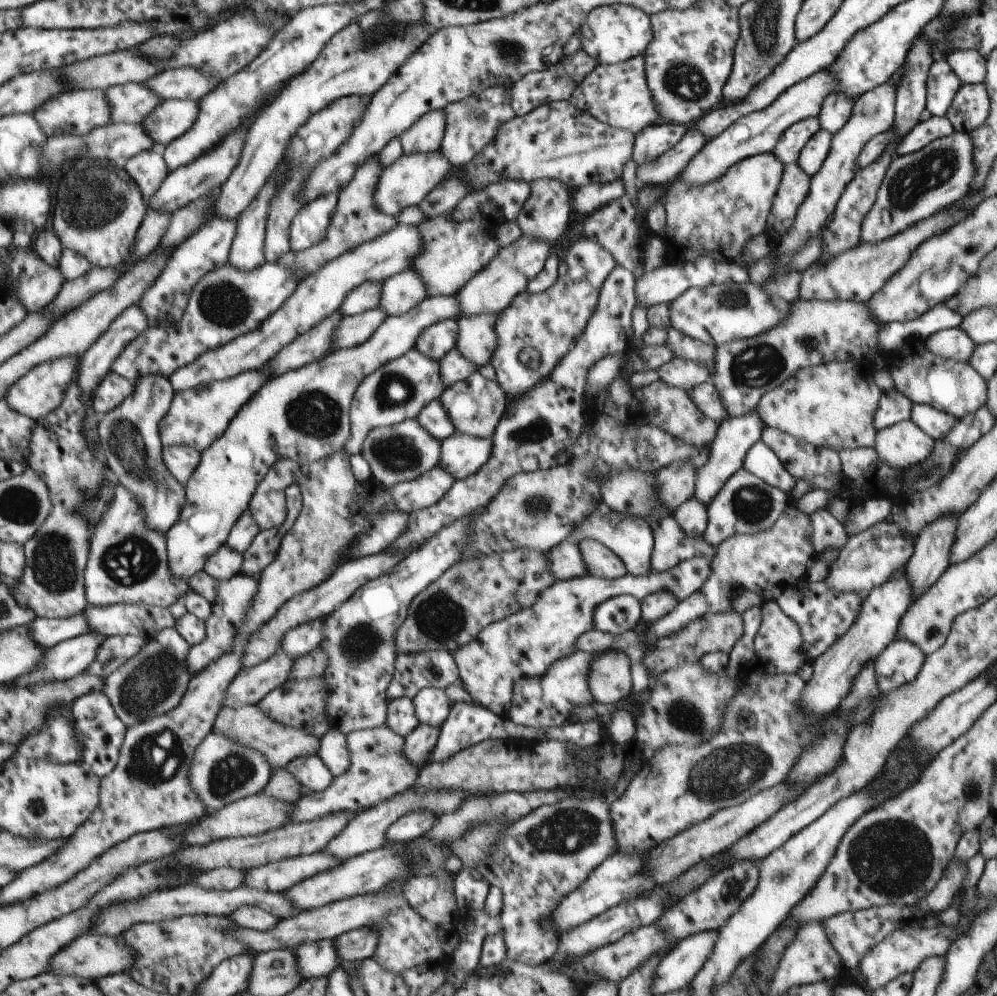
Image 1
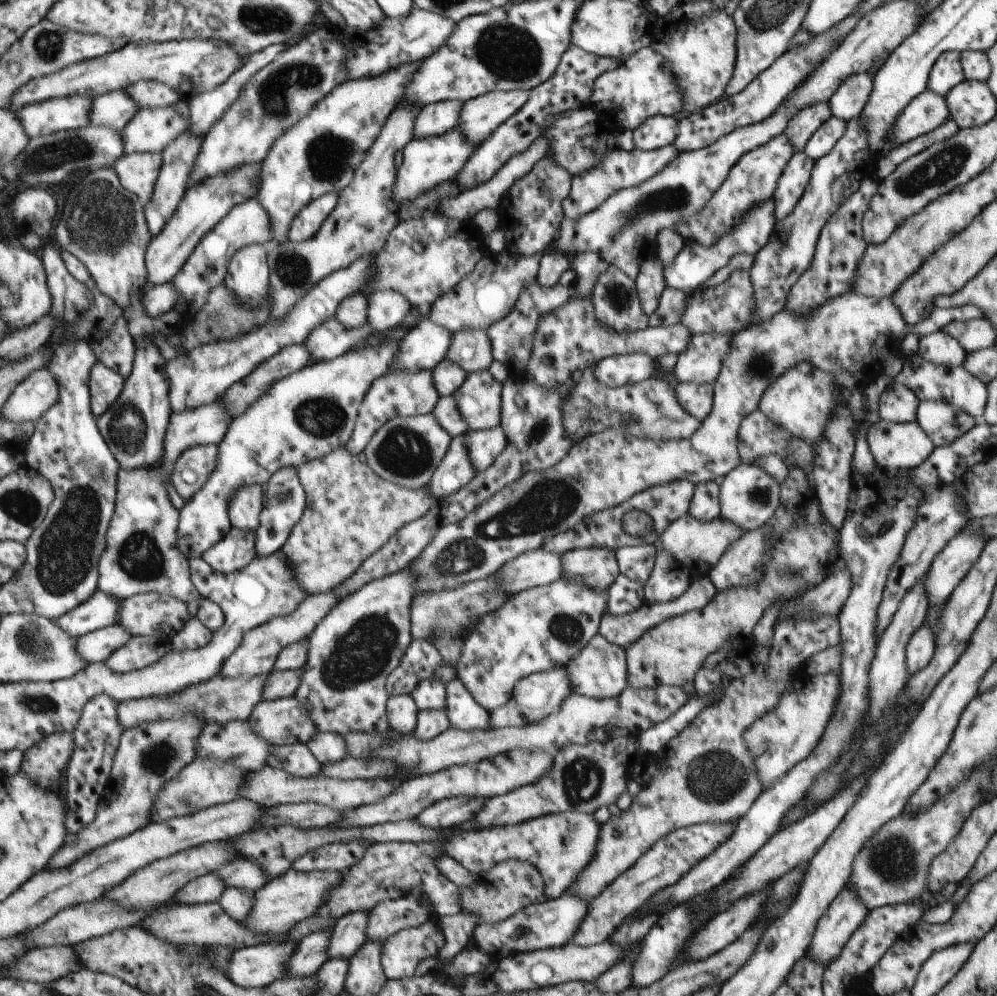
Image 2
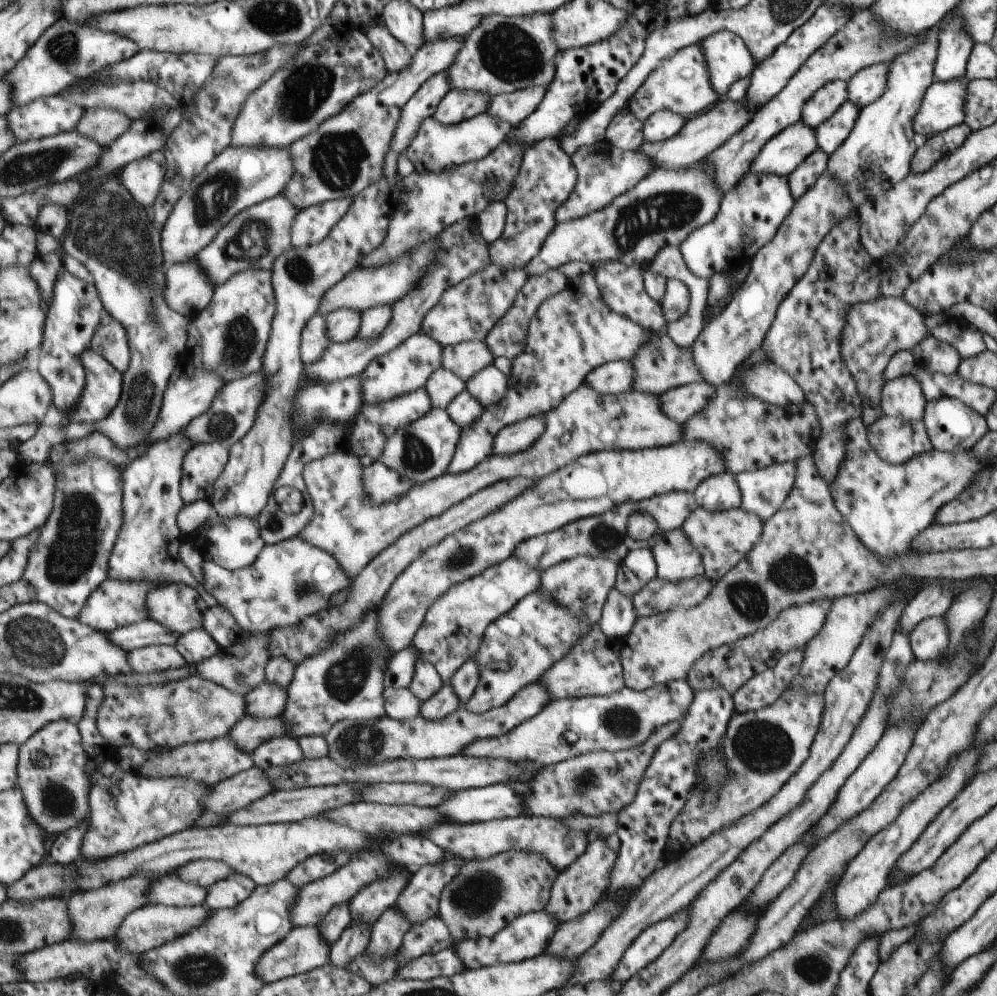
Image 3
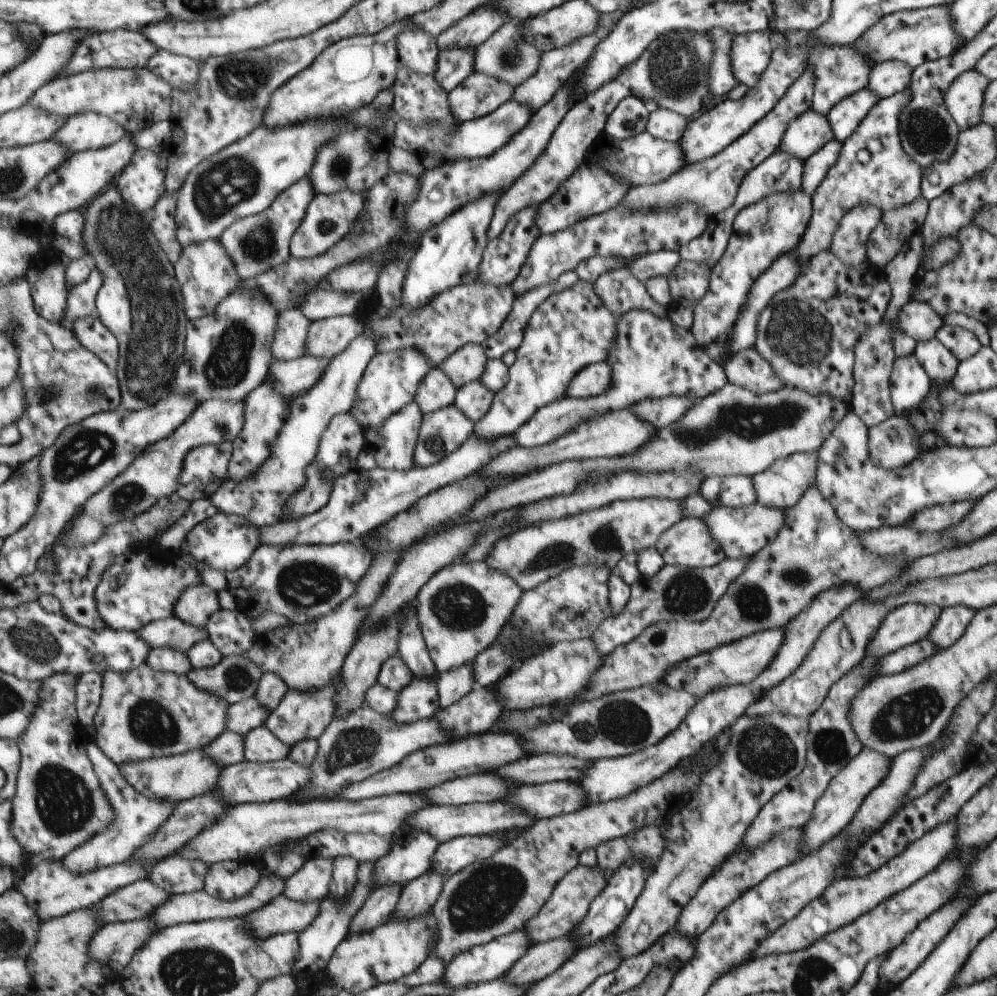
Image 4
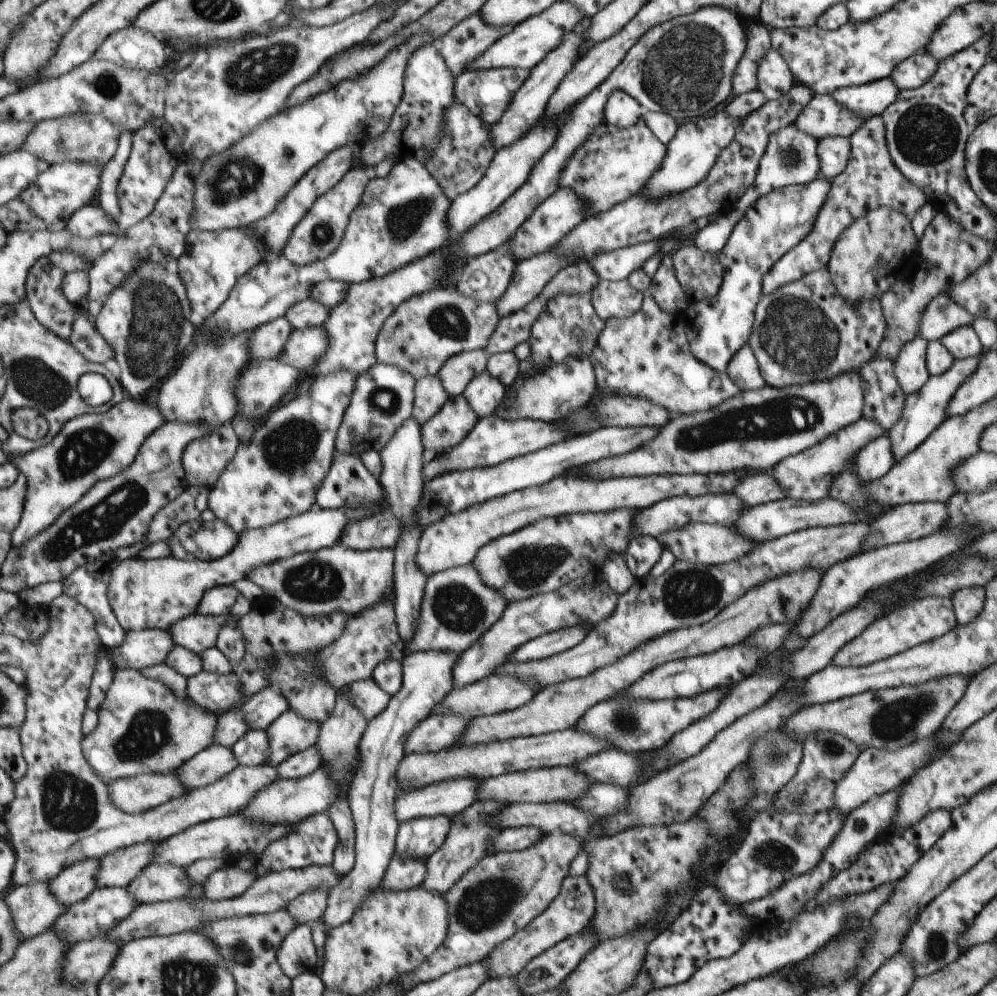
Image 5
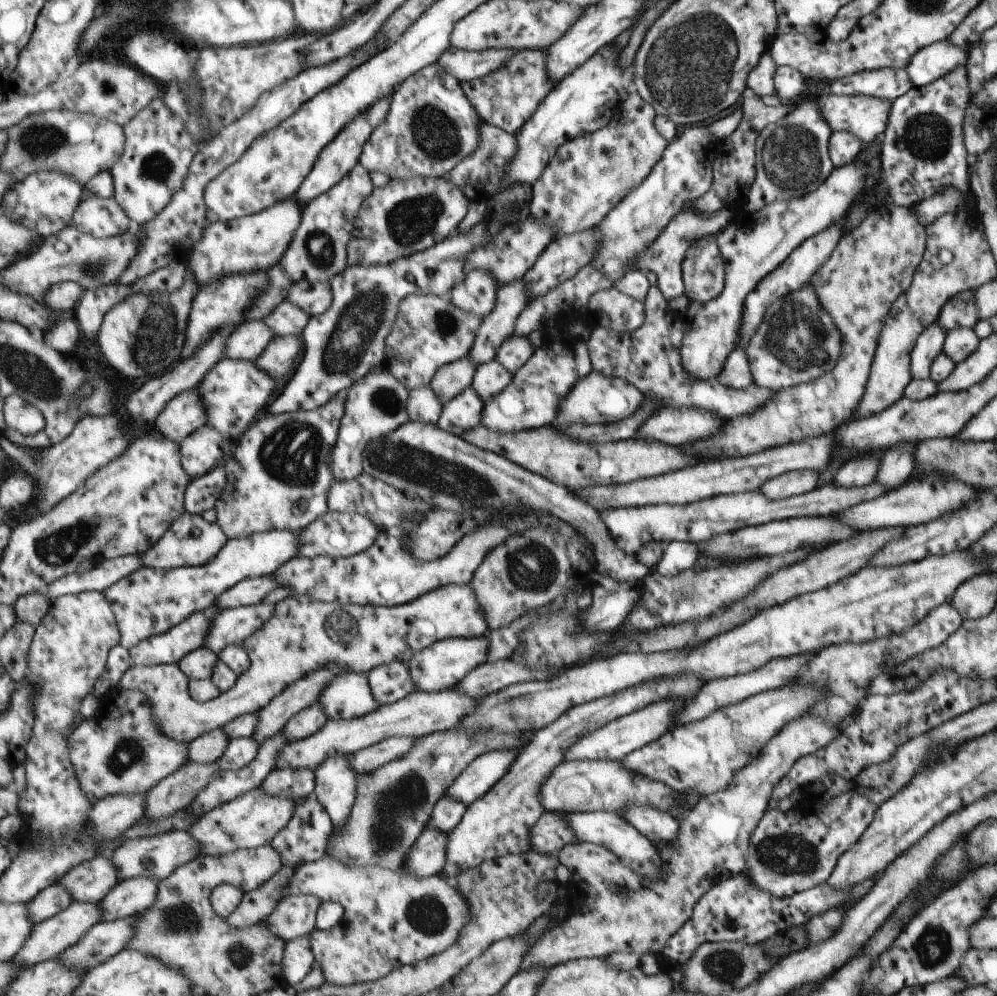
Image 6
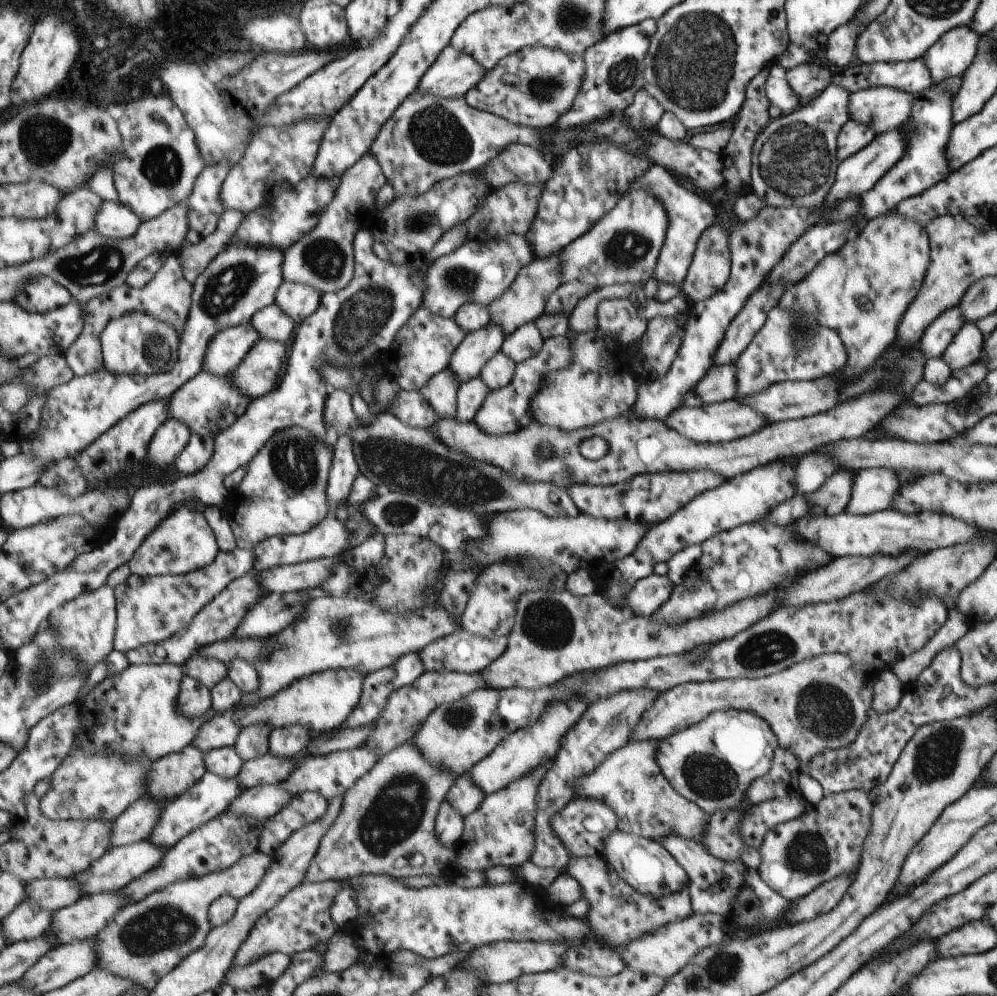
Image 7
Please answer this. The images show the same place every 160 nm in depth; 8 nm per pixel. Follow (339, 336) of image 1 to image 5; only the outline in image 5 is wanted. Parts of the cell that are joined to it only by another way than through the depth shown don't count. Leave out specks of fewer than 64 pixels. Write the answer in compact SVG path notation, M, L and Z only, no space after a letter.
M288 317L277 318L251 333L249 348L253 350L255 359L278 360L285 354L285 348L295 331Z

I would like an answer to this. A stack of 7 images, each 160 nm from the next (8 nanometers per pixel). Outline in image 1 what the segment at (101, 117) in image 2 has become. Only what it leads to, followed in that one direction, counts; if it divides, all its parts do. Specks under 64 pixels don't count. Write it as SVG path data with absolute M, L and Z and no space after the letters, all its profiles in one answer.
M147 84L113 85L105 92L110 104L113 123L141 125L163 102Z

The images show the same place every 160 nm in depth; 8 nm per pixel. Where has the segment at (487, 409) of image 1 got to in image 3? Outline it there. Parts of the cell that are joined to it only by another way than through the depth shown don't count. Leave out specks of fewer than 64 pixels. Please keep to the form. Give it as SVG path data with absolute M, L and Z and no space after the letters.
M493 365L478 371L464 384L467 386L464 391L471 393L483 410L499 403L499 400L502 400L506 394L506 377Z

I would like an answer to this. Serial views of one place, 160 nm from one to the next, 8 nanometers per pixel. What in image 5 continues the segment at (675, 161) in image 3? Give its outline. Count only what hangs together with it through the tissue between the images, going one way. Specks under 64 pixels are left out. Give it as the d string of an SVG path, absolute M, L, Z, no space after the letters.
M642 118L637 119L632 126L627 128L601 122L592 130L588 138L573 151L571 158L566 160L564 167L561 167L558 189L572 189L576 198L587 204L584 210L585 218L592 217L598 212L606 211L613 205L637 194L644 187L646 180L657 170L657 167L661 166L665 151L666 145L647 128Z

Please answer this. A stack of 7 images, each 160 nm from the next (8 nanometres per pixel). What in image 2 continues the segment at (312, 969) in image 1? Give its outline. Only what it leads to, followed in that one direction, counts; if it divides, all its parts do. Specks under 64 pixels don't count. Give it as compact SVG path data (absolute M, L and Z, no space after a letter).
M371 910L350 912L337 920L330 942L328 958L351 958L368 941L368 924Z

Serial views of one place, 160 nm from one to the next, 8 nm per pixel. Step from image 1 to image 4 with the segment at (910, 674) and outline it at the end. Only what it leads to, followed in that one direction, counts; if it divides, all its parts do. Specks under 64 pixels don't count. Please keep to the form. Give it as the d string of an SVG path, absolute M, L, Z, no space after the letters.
M951 606L942 609L937 616L933 628L925 634L925 640L929 640L933 646L937 646L939 651L954 644L960 637L967 624L971 622L975 610L965 608L965 606Z

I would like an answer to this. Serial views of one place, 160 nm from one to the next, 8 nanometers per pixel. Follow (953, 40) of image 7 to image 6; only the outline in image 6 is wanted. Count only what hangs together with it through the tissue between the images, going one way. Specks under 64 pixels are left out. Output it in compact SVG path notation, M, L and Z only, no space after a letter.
M944 39L921 48L909 60L905 72L913 87L921 87L944 76L951 68L966 64L967 58L966 52Z

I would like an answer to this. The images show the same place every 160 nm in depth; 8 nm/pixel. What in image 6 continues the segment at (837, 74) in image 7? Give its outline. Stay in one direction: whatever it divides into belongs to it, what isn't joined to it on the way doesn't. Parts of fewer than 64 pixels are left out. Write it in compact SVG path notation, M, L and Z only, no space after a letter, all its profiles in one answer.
M881 68L857 72L857 74L835 80L829 85L829 90L833 95L873 96L877 100L892 102L912 87L905 69Z

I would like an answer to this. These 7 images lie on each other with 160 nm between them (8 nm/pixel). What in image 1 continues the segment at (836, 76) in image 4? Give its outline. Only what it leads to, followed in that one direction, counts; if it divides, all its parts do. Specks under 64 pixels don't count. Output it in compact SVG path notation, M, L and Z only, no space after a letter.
M817 115L794 122L777 139L772 153L783 166L797 162L800 150L819 129Z

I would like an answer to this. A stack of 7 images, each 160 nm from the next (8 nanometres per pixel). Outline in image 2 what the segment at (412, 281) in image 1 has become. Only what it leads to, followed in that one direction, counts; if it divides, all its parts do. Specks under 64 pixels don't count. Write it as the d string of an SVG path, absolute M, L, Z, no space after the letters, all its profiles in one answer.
M377 291L368 298L368 323L380 333L399 327L413 306L403 294Z

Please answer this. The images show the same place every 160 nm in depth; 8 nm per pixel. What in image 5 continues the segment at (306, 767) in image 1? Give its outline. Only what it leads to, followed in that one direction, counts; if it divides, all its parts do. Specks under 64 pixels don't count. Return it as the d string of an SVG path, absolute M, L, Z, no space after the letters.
M265 730L247 732L232 748L242 766L267 765L271 760L271 744Z

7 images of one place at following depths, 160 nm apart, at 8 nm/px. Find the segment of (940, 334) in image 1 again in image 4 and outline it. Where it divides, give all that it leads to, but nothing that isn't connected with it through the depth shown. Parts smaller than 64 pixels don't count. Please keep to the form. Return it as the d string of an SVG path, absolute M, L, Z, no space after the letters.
M934 338L917 341L913 355L929 380L936 384L950 382L959 364L955 356Z

